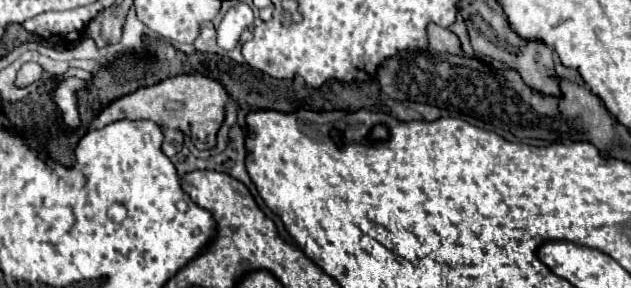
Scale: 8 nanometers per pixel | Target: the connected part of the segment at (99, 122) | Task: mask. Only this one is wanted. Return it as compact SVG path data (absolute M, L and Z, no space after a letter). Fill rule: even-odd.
M180 75L180 77L160 81L152 87L140 87L134 93L114 99L92 119L88 129L100 129L118 119L132 119L132 121L150 119L150 121L156 121L160 127L180 129L184 135L188 135L192 139L192 143L198 149L212 149L216 131L222 123L222 113L224 113L226 101L228 101L228 95L226 95L224 87L220 87L220 83L216 83L214 79L208 79L204 75ZM172 101L180 101L184 105L184 109L180 109L180 111L170 109L168 103L172 103Z

